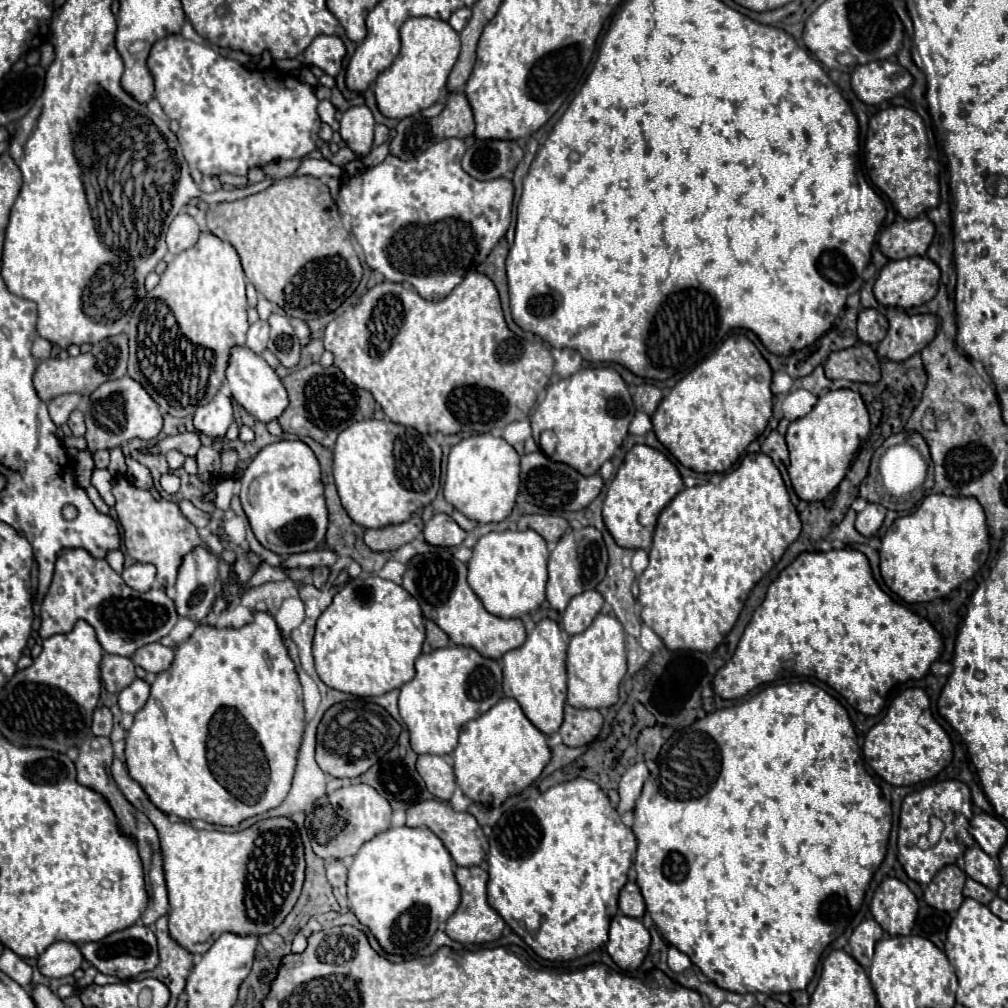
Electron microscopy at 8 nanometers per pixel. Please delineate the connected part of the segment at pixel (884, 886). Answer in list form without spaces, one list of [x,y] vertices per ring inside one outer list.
[[[885,878],[871,900],[871,914],[889,936],[909,934],[915,924],[917,908],[915,894],[897,878]]]

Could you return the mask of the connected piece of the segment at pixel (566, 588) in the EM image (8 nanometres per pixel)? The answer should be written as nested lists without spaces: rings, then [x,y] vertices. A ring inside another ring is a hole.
[[[593,526],[579,528],[579,530],[567,530],[549,556],[547,600],[551,608],[555,608],[557,612],[563,612],[573,596],[585,590],[593,590],[597,582],[605,578],[605,568],[607,568],[607,548],[605,548],[601,532]]]

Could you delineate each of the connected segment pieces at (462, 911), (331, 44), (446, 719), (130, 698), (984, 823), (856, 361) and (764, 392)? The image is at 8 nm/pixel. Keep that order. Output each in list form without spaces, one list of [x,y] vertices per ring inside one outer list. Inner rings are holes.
[[[457,868],[455,876],[461,886],[461,904],[445,922],[445,934],[461,944],[485,944],[497,940],[505,928],[505,920],[487,902],[489,874],[483,868]]]
[[[317,36],[305,50],[305,64],[319,66],[325,74],[337,76],[343,66],[345,44],[337,36]]]
[[[445,646],[431,650],[417,658],[415,670],[415,678],[401,688],[399,712],[409,728],[411,748],[417,754],[451,754],[461,726],[503,698],[499,660],[485,658],[475,648]]]
[[[135,678],[127,688],[119,692],[119,708],[123,712],[135,714],[139,708],[143,708],[143,704],[147,702],[147,696],[149,696],[149,684],[141,678]]]
[[[979,812],[971,818],[969,832],[977,840],[977,844],[993,858],[1007,844],[1007,828],[995,816],[985,812]]]
[[[859,342],[851,348],[839,350],[839,352],[831,352],[827,362],[823,364],[825,368],[825,376],[829,380],[851,380],[851,382],[867,382],[867,384],[875,384],[881,376],[879,372],[879,358],[875,354],[875,350],[865,344]]]
[[[729,336],[719,350],[679,380],[651,416],[659,442],[695,472],[725,472],[757,440],[773,416],[773,370],[759,348],[745,336]]]

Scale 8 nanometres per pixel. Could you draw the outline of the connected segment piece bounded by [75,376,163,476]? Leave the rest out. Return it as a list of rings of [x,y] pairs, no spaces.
[[[121,376],[119,380],[103,382],[91,396],[89,396],[89,408],[85,410],[85,426],[87,426],[87,452],[79,452],[75,458],[75,474],[91,474],[93,472],[93,458],[91,452],[121,446],[123,442],[131,438],[143,438],[143,440],[155,440],[163,428],[163,416],[159,412],[159,406],[151,396],[147,396],[147,390],[137,382],[131,380],[131,376]]]

